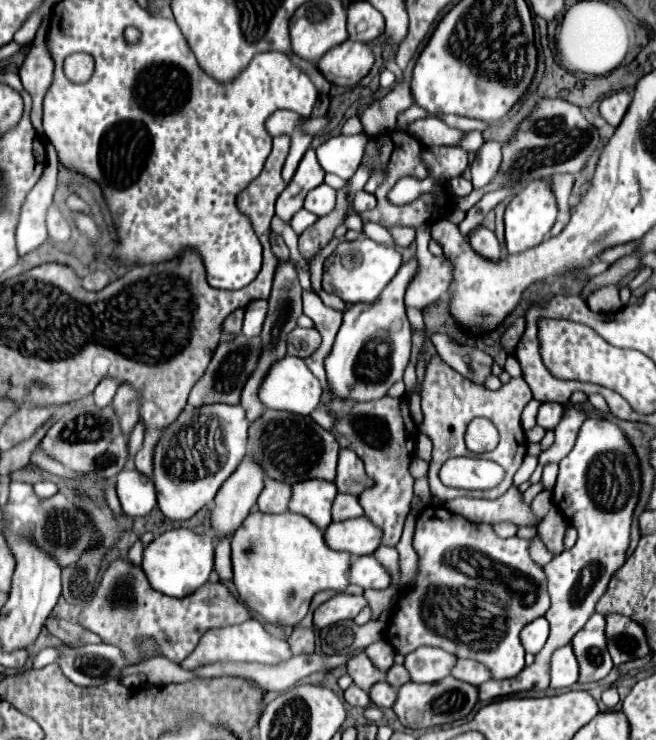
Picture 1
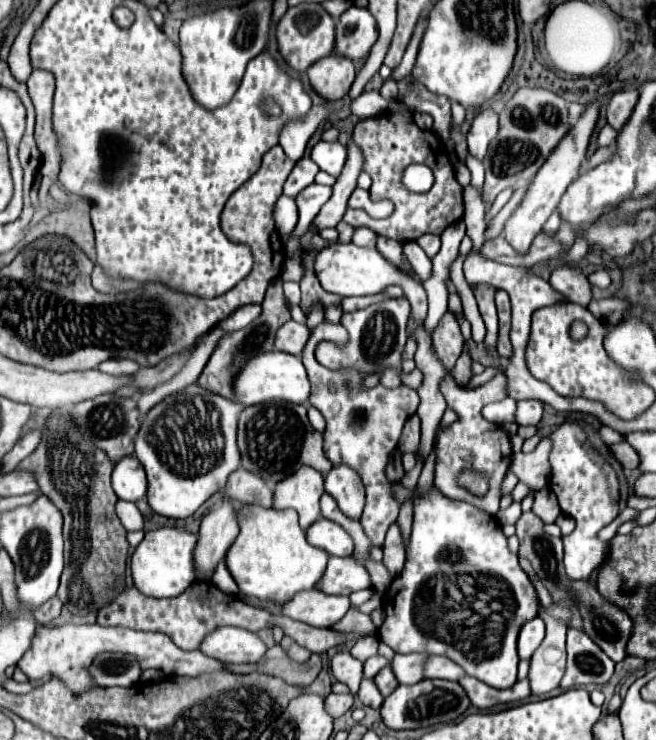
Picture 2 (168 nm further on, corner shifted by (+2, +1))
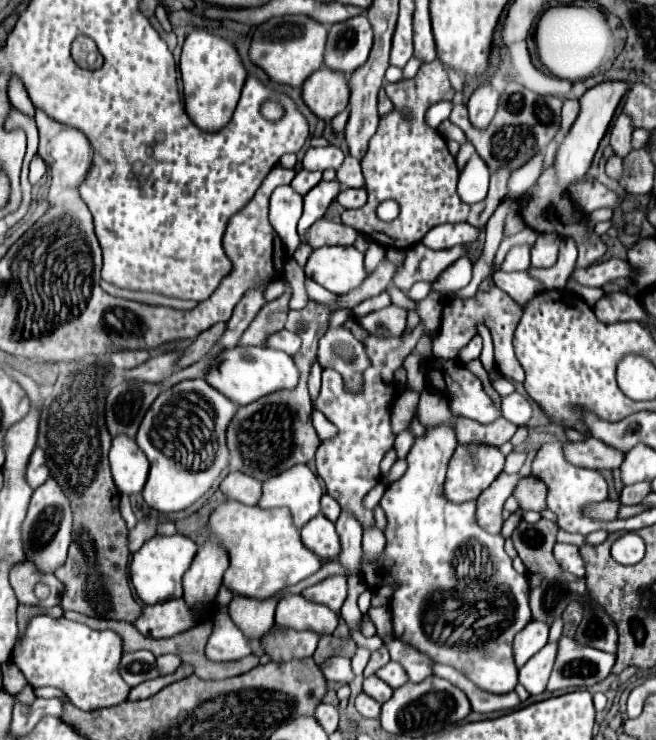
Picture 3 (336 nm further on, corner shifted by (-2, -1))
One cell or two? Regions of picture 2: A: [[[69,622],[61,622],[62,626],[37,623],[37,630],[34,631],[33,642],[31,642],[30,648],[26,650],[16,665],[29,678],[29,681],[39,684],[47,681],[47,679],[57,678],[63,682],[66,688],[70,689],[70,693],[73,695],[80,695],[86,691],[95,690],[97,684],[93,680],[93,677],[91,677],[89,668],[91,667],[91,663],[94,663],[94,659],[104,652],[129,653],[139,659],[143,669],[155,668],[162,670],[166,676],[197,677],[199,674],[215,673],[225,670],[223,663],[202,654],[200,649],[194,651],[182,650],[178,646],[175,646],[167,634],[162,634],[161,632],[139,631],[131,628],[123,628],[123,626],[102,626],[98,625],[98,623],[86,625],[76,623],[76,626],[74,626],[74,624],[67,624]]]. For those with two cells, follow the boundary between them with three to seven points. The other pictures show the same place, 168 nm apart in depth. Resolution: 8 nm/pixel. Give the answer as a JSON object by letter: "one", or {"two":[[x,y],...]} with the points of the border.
{"A":"one"}

